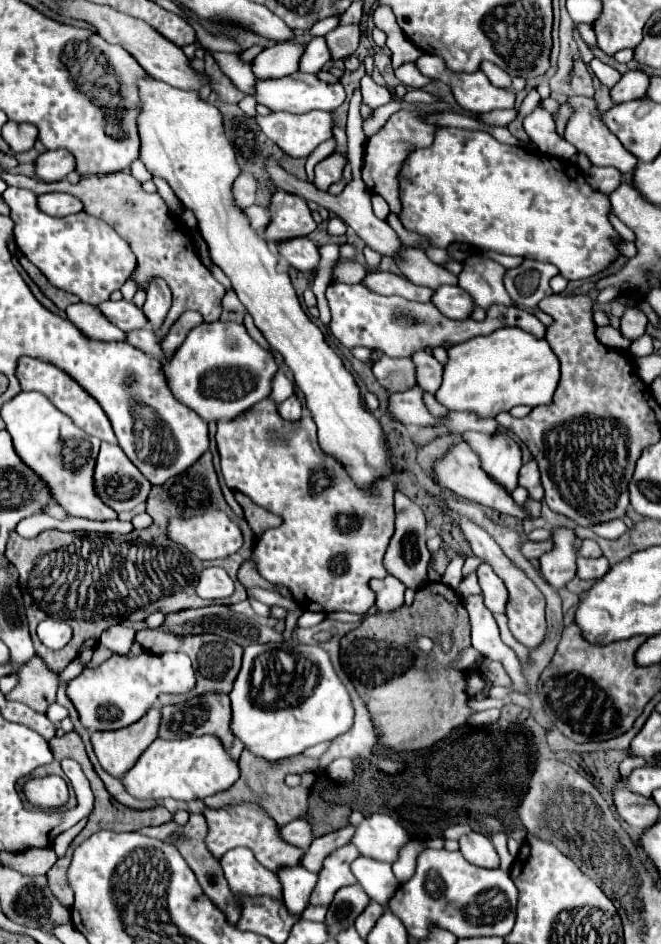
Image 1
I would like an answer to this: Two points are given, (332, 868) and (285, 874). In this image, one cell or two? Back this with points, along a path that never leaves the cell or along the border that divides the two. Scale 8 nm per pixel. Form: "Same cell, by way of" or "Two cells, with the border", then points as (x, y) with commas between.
Two cells, with the border (308, 905), (309, 897), (311, 896), (311, 893), (313, 892), (315, 885), (317, 884), (318, 873)

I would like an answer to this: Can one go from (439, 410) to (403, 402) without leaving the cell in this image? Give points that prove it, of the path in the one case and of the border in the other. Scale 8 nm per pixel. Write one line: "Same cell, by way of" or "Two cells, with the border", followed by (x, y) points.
Two cells, with the border (424, 390), (424, 395), (422, 396), (424, 404), (428, 411), (434, 415), (434, 418), (441, 420)

